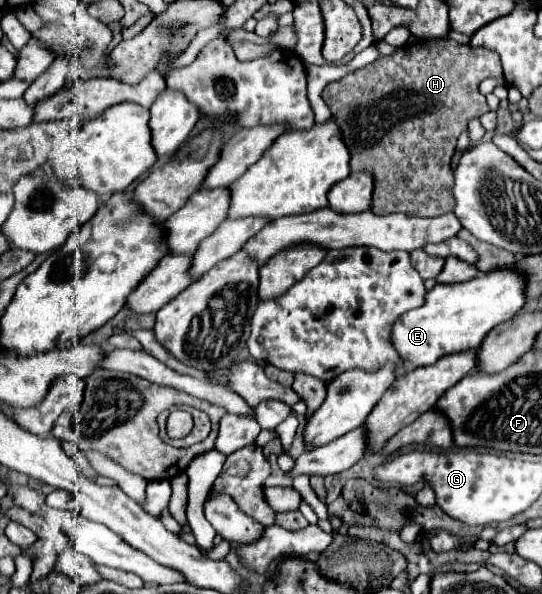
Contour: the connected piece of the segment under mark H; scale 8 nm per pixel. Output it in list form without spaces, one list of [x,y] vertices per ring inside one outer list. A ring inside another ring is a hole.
[[[427,39],[407,43],[399,47],[395,55],[377,59],[363,69],[325,85],[321,99],[329,105],[335,123],[339,123],[343,141],[351,151],[351,173],[365,171],[373,177],[373,213],[439,217],[453,211],[451,157],[467,123],[489,111],[485,97],[479,93],[479,83],[487,77],[501,77],[501,61],[495,51],[461,45],[453,39]]]

